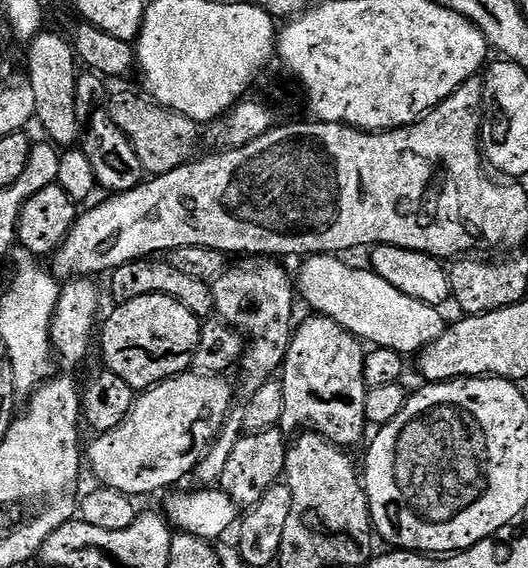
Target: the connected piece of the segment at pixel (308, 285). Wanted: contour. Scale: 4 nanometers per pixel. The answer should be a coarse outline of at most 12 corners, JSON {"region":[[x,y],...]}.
{"region":[[309,255],[297,295],[364,344],[414,356],[440,308],[374,270]]}

